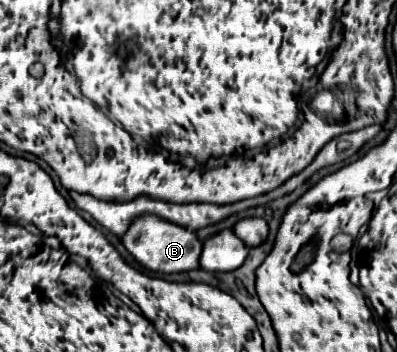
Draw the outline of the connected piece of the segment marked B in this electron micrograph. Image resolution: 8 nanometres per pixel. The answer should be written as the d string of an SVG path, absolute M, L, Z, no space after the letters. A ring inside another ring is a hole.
M142 216L132 222L130 230L122 238L126 250L148 270L162 272L162 274L178 274L178 272L190 272L200 268L200 248L202 240L186 228L180 228L178 224L168 224L166 220L160 220L158 216Z

